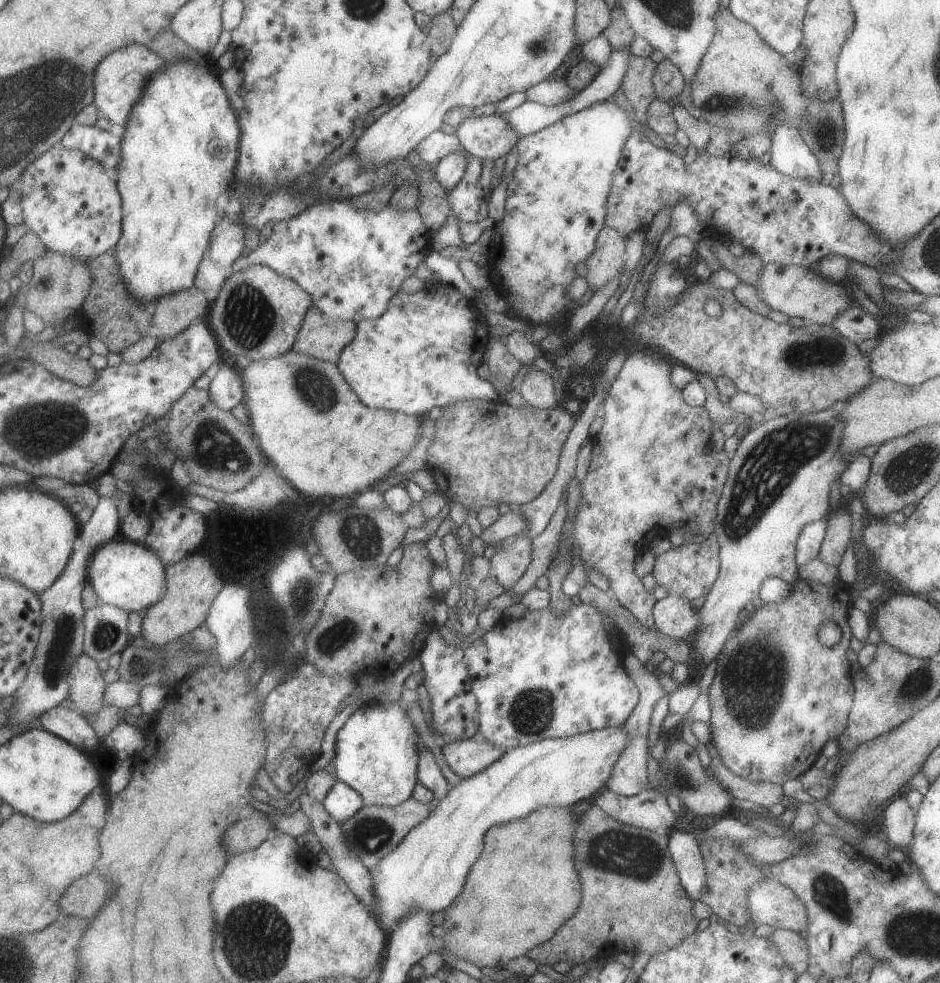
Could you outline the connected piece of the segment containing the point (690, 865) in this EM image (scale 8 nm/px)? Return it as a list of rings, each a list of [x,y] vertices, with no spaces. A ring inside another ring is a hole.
[[[675,830],[667,835],[667,848],[673,861],[680,886],[691,900],[698,900],[705,882],[702,854],[693,833]]]

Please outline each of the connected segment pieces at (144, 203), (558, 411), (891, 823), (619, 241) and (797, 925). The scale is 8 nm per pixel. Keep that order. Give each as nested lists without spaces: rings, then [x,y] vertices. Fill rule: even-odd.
[[[190,58],[168,63],[167,68],[153,74],[131,111],[131,122],[127,121],[122,138],[122,162],[114,174],[124,200],[123,236],[115,254],[127,286],[144,305],[152,306],[156,298],[193,287],[217,226],[217,200],[236,185],[242,141],[238,113],[214,65],[200,65]]]
[[[466,400],[455,403],[454,405],[444,408],[443,418],[439,420],[439,430],[433,435],[433,440],[427,448],[427,469],[430,470],[435,482],[437,483],[438,490],[446,492],[448,495],[448,502],[443,508],[443,516],[447,516],[449,512],[449,504],[453,500],[458,500],[466,510],[476,509],[478,512],[484,506],[498,506],[501,502],[525,506],[533,502],[554,480],[554,476],[558,473],[558,468],[562,460],[562,452],[566,445],[567,439],[570,437],[571,431],[574,429],[577,421],[577,415],[571,414],[564,408],[551,408],[551,409],[538,409],[533,405],[525,404],[524,407],[513,408],[507,404],[501,404],[500,401],[485,402],[482,400]]]
[[[899,793],[883,812],[887,842],[892,847],[907,850],[912,843],[914,824],[914,812],[904,799],[903,793]]]
[[[604,226],[603,230],[598,234],[595,252],[586,260],[586,282],[591,286],[593,292],[611,282],[614,278],[620,278],[621,272],[624,270],[624,254],[625,254],[624,235],[619,236],[618,231],[611,227]]]
[[[771,876],[750,887],[747,904],[752,920],[749,927],[740,928],[739,932],[752,932],[759,925],[798,933],[806,930],[805,905],[789,888]]]

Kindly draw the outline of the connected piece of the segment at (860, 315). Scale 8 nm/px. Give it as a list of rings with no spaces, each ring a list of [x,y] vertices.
[[[849,306],[839,313],[832,321],[831,326],[839,331],[841,336],[855,340],[855,344],[878,336],[879,324],[875,316],[863,312],[857,306]]]

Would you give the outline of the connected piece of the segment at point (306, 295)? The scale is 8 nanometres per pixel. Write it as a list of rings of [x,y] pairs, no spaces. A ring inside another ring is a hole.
[[[262,264],[231,271],[216,297],[207,321],[220,346],[229,358],[245,356],[251,361],[278,357],[293,350],[303,321],[314,306],[313,296],[301,284]]]

